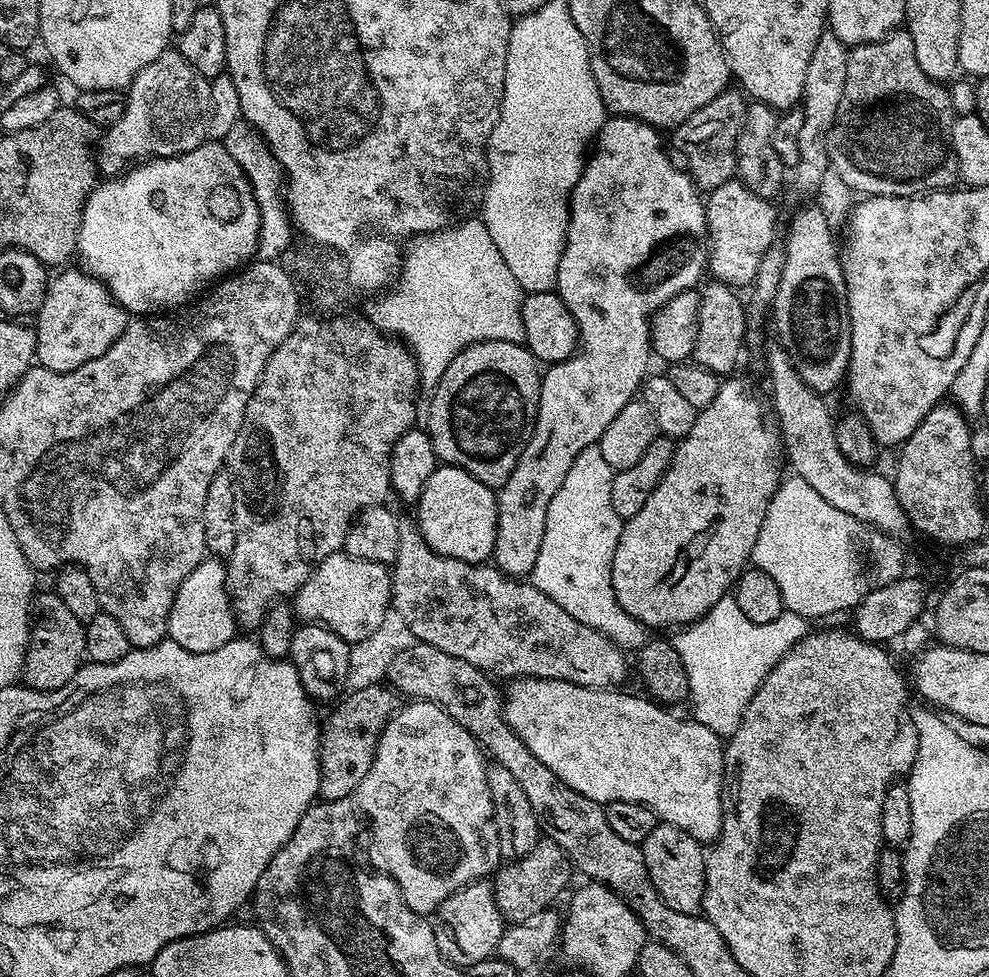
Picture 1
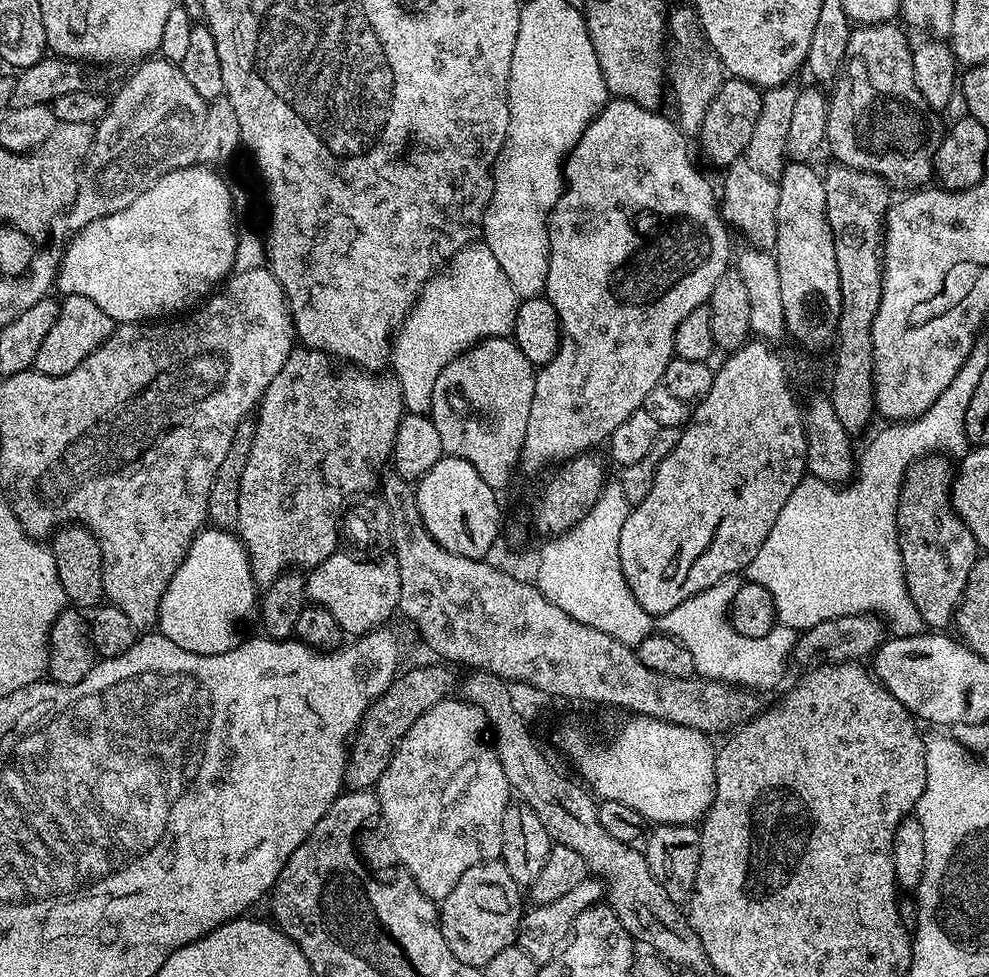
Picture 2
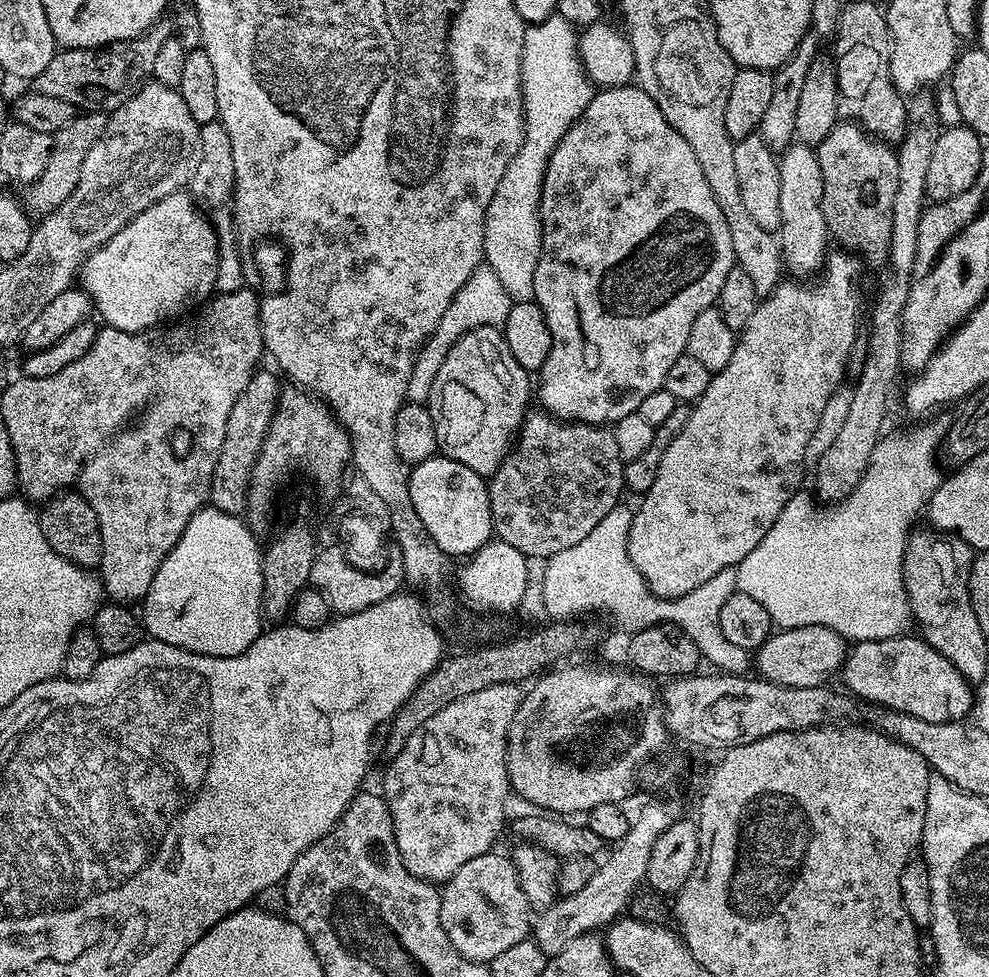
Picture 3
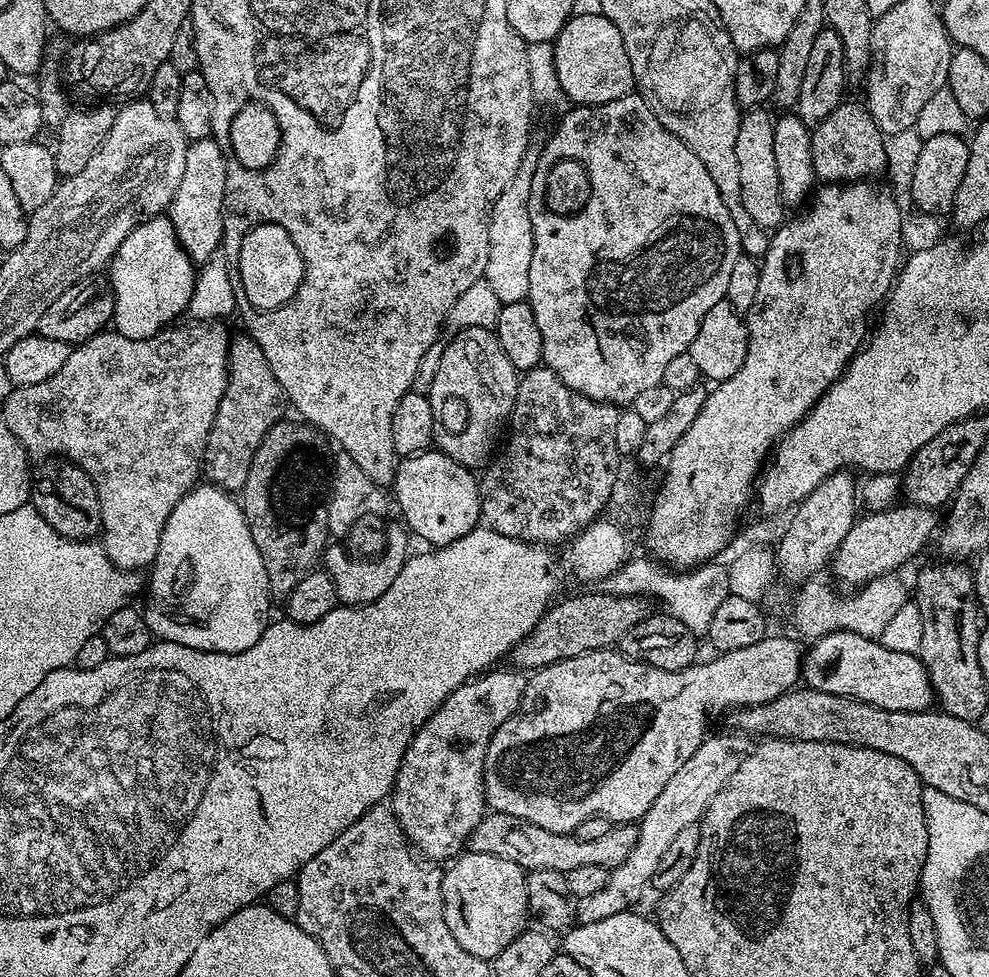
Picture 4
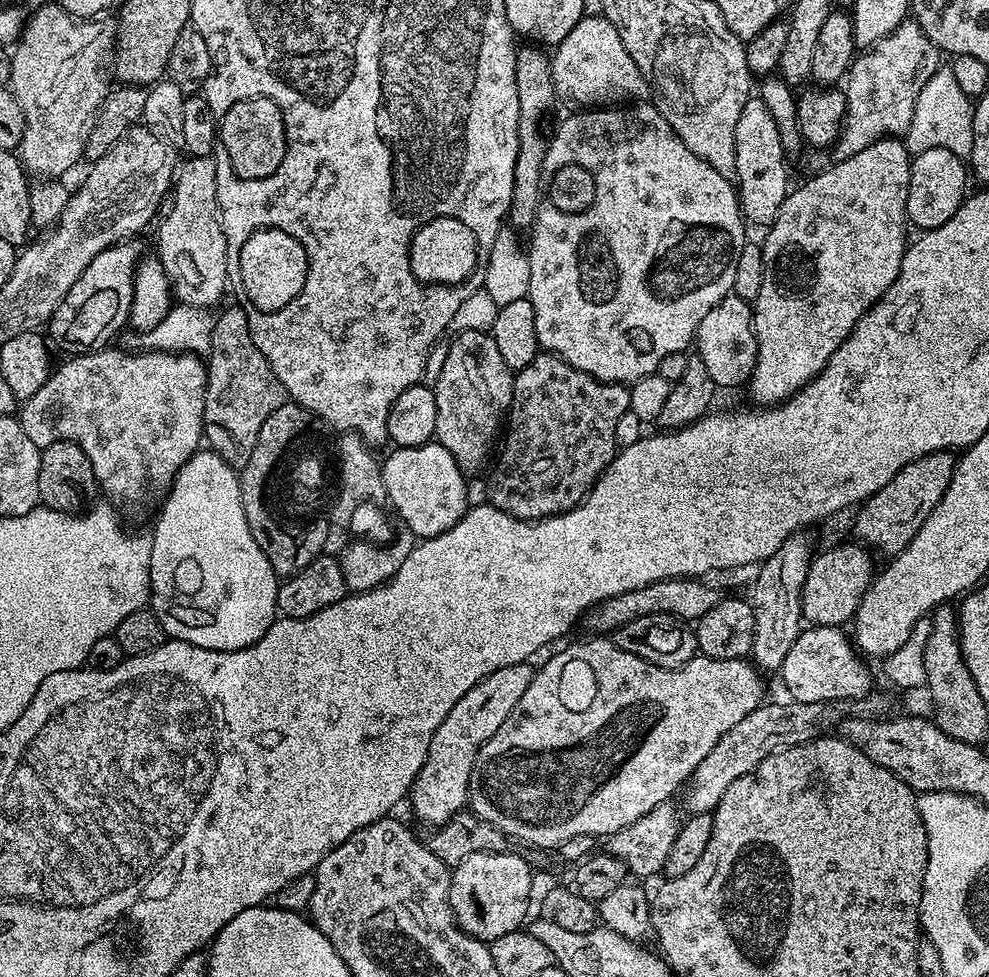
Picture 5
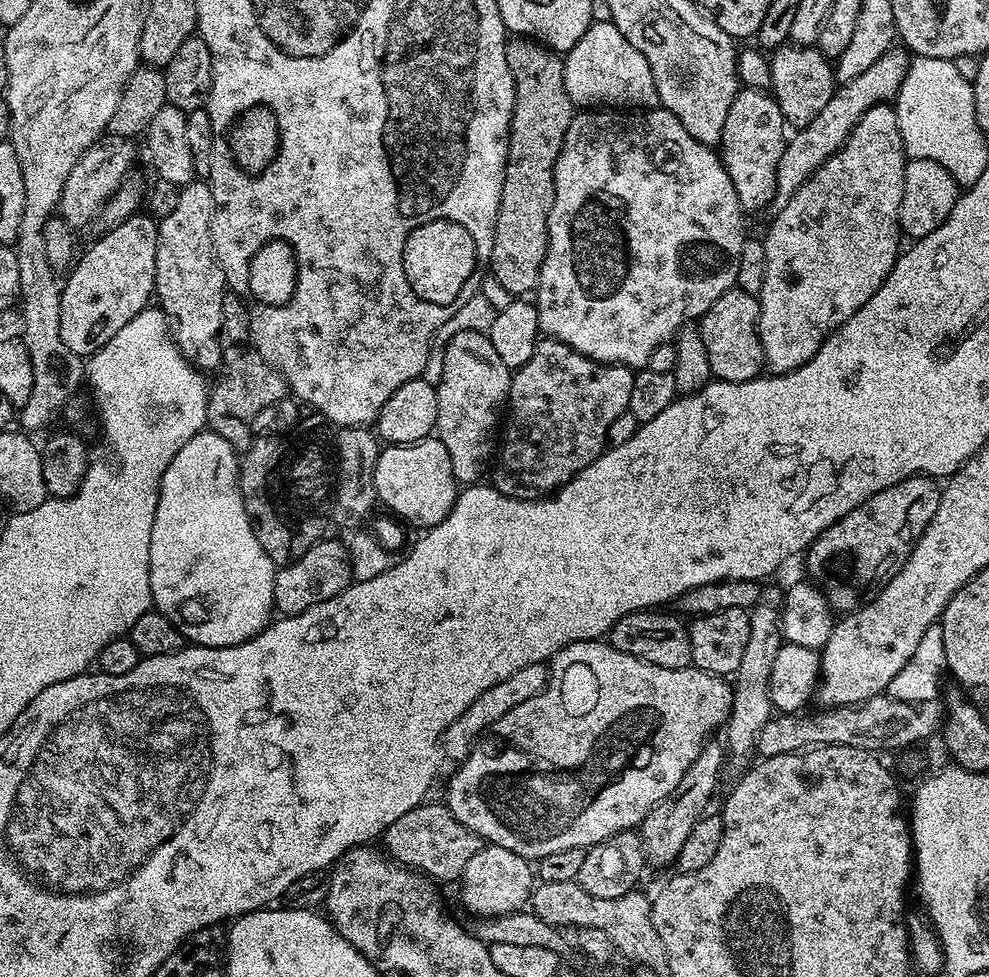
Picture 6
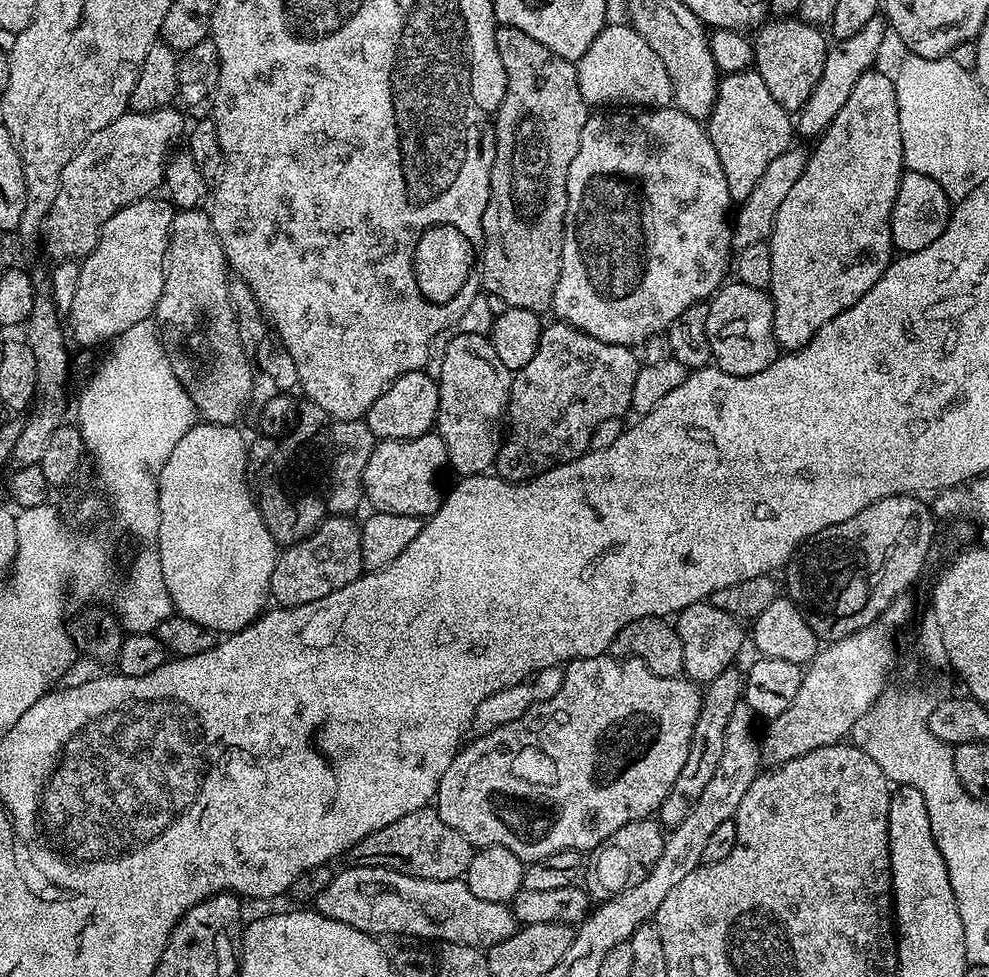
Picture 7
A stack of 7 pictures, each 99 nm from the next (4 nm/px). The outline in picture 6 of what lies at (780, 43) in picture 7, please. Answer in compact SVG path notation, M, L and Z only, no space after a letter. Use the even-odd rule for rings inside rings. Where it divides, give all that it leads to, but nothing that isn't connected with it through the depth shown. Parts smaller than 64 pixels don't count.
M787 43L783 48L775 49L771 53L770 78L772 86L771 95L775 96L778 106L782 110L782 118L789 129L795 130L810 126L826 102L837 90L836 74L833 61L820 53L815 46Z

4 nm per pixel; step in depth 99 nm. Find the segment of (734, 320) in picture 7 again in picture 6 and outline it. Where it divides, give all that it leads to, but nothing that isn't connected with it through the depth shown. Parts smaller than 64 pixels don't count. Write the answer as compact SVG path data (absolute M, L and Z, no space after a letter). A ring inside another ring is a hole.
M733 286L706 314L701 316L698 327L702 342L706 342L706 354L710 354L710 366L715 379L726 382L746 382L765 371L764 351L760 341L760 302L751 292L743 292Z

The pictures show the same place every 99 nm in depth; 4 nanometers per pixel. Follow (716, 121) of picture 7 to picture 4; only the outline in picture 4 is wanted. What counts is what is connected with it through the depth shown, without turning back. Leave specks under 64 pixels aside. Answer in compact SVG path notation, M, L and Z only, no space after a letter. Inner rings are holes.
M761 106L745 111L740 117L738 142L734 142L734 150L738 153L738 175L742 181L742 206L746 206L746 214L758 222L766 230L775 230L786 219L786 205L782 198L782 186L778 182L778 165L774 162L774 116L768 113L767 107Z

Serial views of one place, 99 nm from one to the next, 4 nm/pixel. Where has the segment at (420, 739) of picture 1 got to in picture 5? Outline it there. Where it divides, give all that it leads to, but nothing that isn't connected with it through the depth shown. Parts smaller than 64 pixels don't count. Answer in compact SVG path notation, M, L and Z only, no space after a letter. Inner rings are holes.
M528 662L499 668L494 670L494 674L482 678L478 686L462 694L454 710L450 710L448 717L434 732L426 762L408 795L408 803L420 821L430 824L432 828L443 827L450 817L465 809L469 778L476 756L481 746L506 722L510 710L518 706L518 698L526 694L526 686L530 686L533 671L533 665Z

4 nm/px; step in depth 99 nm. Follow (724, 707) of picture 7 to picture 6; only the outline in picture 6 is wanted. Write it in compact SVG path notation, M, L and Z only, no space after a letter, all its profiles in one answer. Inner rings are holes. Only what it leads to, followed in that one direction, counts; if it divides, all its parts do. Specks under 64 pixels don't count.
M716 738L709 739L701 748L698 758L690 762L690 770L686 770L682 782L678 782L676 789L665 800L658 802L650 814L646 814L638 831L640 841L644 843L644 859L651 867L652 864L656 868L675 865L686 838L690 838L690 830L694 830L700 817L709 811L708 803L716 792L716 779L724 768L724 756L725 745L721 741L719 744Z

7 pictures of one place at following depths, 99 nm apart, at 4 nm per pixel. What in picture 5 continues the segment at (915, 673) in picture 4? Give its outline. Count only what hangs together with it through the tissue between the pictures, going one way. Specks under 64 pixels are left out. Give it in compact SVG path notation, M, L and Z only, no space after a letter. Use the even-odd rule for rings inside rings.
M808 626L801 631L799 638L794 642L794 646L790 646L790 654L786 654L786 658L778 670L778 676L784 679L784 688L792 695L789 697L795 703L822 704L833 700L863 700L873 691L872 676L868 673L867 666L863 664L865 661L858 655L853 641L849 637L847 640L840 632L843 631L839 627Z

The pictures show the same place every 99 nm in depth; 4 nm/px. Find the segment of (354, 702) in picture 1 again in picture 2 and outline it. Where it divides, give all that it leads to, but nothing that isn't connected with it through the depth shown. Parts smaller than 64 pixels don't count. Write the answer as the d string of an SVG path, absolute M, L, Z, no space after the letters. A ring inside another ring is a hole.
M437 665L403 671L387 691L367 708L349 749L346 784L351 791L373 789L410 726L434 704L453 693L456 681L450 672L452 670L447 665Z

